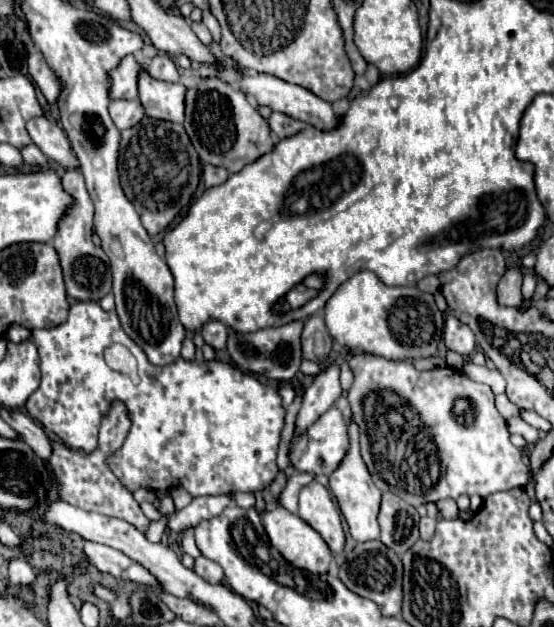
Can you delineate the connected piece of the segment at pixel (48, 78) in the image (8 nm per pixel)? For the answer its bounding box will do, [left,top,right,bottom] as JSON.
[29,52,63,104]

